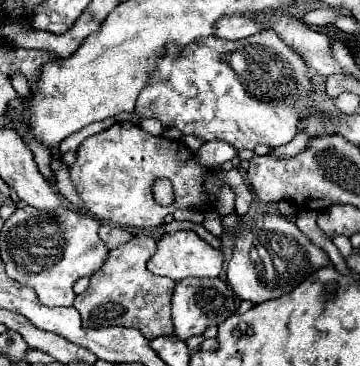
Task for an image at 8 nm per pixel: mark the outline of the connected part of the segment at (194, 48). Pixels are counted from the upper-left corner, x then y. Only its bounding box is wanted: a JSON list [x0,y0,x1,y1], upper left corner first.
[136,31,310,149]

